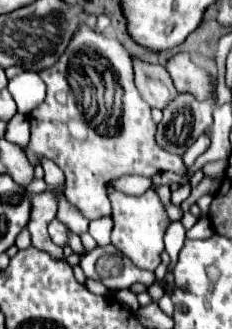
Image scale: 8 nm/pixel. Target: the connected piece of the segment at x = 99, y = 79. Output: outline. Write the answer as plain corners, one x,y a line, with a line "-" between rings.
83,25
75,33
71,47
67,47
67,51
61,55
59,63
55,63
55,67
49,67
47,71
41,71
39,75
47,85
47,97
29,115
31,141
23,151
33,167
39,165
45,157
63,169
67,177
65,197
69,199
69,203
81,209
87,219
111,215
112,208
106,189
113,179
119,179
123,175
153,177
155,173
163,171
175,171
181,175
185,173
181,157
167,153
157,145
157,125
151,117
151,107
141,99
133,83
131,57
115,37
91,31
87,25

